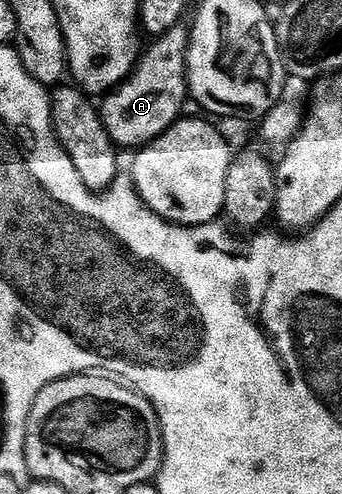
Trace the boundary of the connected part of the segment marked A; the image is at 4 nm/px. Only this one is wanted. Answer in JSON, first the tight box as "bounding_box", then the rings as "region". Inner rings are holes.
{"bounding_box":[98,23,190,148],"region":[[[181,23],[175,24],[158,38],[154,38],[150,47],[144,50],[142,57],[131,76],[118,89],[104,96],[98,106],[99,118],[103,120],[103,126],[116,146],[140,148],[148,141],[154,141],[168,129],[173,122],[182,116],[183,106],[188,100],[187,88],[187,49],[190,41],[190,30]]]}

